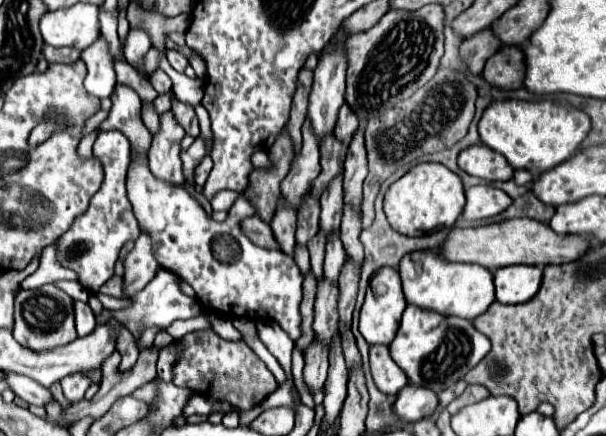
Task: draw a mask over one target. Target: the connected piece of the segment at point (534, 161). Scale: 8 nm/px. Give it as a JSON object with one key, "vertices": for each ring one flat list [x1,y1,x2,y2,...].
{"vertices":[[498,101,484,111,478,131,482,143,504,155,514,169,544,173,576,155,580,143,590,133,590,117,568,103,556,105,552,101]]}

